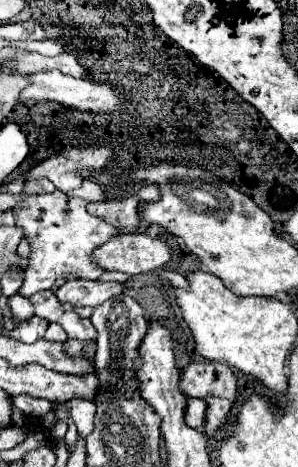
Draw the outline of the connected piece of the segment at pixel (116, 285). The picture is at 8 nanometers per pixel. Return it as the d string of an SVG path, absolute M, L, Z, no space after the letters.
M70 280L62 284L56 292L58 300L70 302L72 306L98 306L104 300L122 294L120 282L102 282L102 280Z

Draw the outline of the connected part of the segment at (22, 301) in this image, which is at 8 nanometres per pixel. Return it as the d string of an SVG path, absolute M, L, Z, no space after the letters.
M14 294L8 298L8 308L10 308L10 314L12 314L12 322L16 326L20 326L24 320L28 320L34 310L32 310L32 302L20 294Z

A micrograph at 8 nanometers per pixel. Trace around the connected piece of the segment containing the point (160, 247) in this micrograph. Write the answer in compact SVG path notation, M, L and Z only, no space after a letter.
M134 232L108 240L96 250L94 256L104 270L140 274L162 268L166 262L170 262L172 248L162 236Z

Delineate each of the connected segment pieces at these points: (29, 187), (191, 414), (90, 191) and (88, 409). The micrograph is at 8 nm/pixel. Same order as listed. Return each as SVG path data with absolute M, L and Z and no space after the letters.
M31 179L24 182L23 193L26 194L41 194L54 192L54 184L48 182L47 179Z
M188 398L188 408L186 408L186 424L196 430L204 430L204 418L206 418L208 404L206 400L198 398Z
M86 178L82 182L82 186L76 190L76 196L84 198L88 202L96 202L96 200L106 200L108 198L108 190L104 190L104 186L96 186L96 182Z
M72 398L68 402L68 408L70 408L70 418L74 420L74 424L78 428L78 434L82 438L86 438L94 430L96 406L92 402L88 402L88 400L76 400L76 398Z

